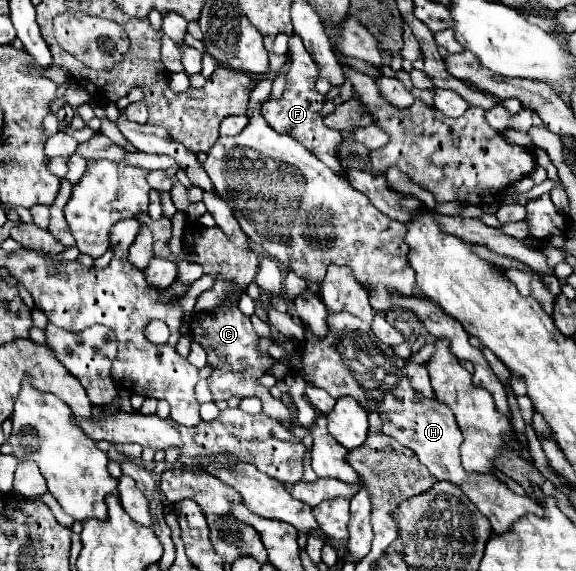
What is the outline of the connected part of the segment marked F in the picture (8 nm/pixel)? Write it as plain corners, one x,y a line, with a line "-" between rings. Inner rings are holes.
293,34
289,38
288,43
290,52
289,72
285,83
285,93
283,99
275,101
269,99
263,107
263,113
267,117
267,123
277,131
277,133
285,133
291,135
293,139
297,139
301,145
305,145
317,159
321,159
335,175
345,179
345,171
341,171
341,159
337,159
337,151
341,145
341,133
327,129
323,125
323,117
319,117
319,111
323,107
323,95
315,91
315,79
317,79
317,65
313,63
311,55
305,51
303,42
297,34

